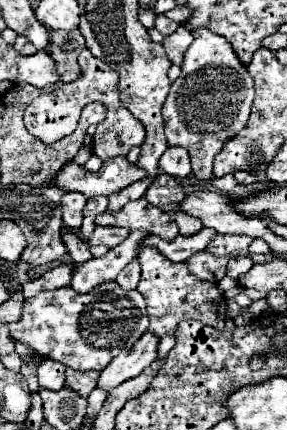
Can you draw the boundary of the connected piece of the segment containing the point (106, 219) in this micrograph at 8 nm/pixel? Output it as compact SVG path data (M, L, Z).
M144 198L128 202L116 214L102 214L96 218L96 222L102 226L122 226L128 230L146 230L166 240L172 240L178 236L178 226L172 220L172 216L152 206Z

